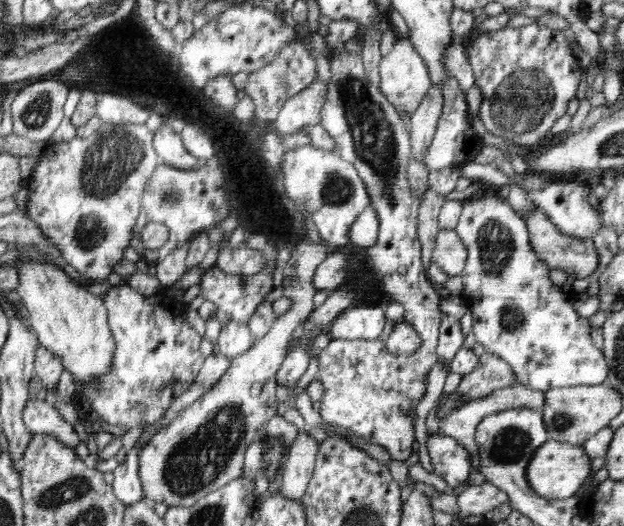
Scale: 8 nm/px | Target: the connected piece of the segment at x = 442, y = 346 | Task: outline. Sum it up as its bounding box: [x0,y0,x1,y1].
[436,313,463,375]

